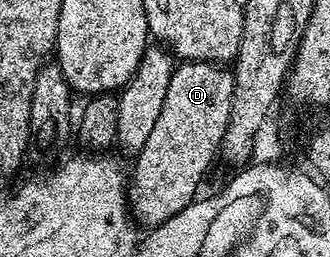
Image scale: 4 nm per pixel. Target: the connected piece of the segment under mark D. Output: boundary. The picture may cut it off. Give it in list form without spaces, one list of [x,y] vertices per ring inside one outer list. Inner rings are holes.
[[[188,60],[175,67],[160,118],[156,118],[148,142],[133,157],[134,172],[132,168],[128,176],[128,207],[139,225],[163,224],[194,203],[198,187],[222,147],[233,94],[233,71],[221,63]]]

